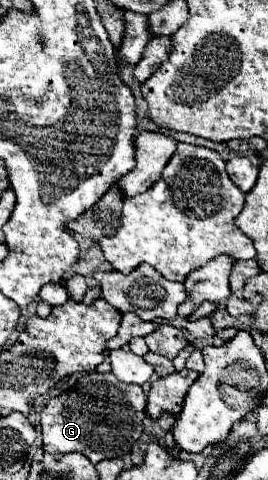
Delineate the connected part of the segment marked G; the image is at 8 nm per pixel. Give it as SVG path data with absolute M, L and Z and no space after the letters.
M83 374L69 390L49 400L41 412L43 450L51 454L81 452L93 464L131 452L143 434L145 394L137 384L125 384L115 374Z

